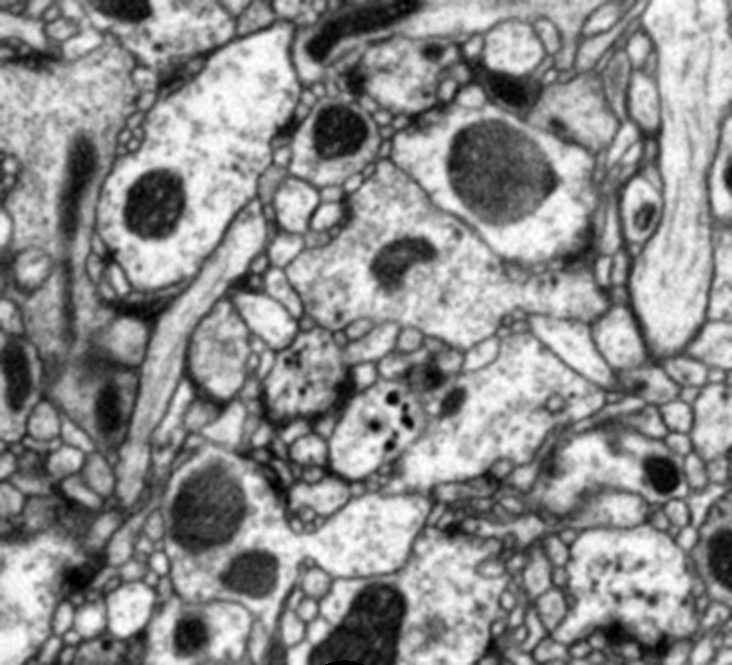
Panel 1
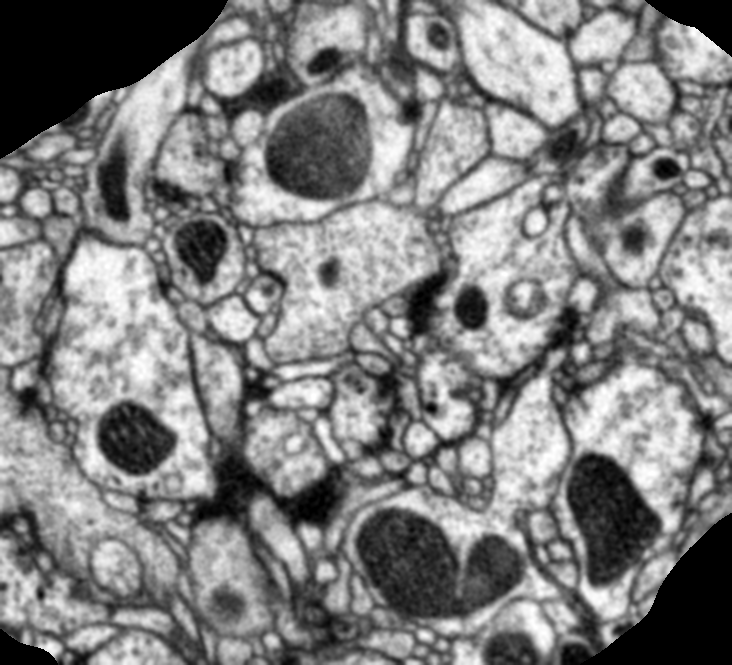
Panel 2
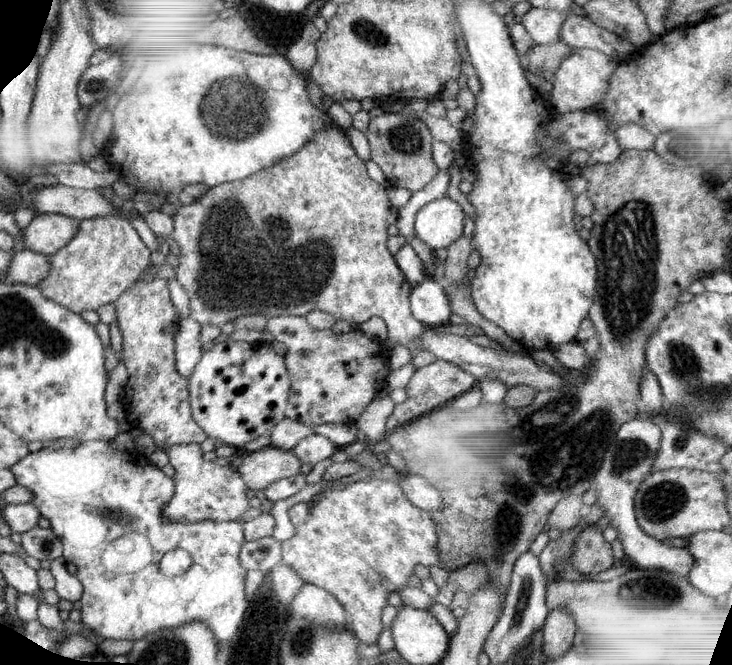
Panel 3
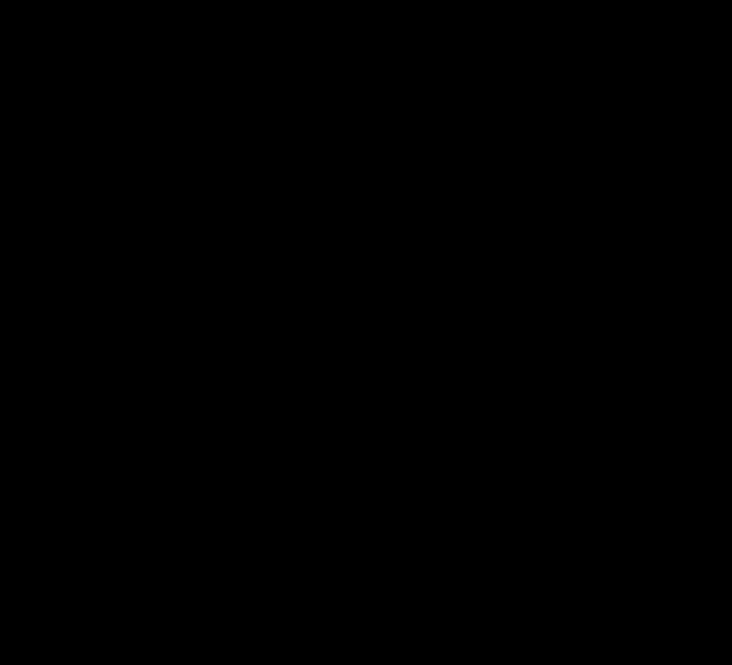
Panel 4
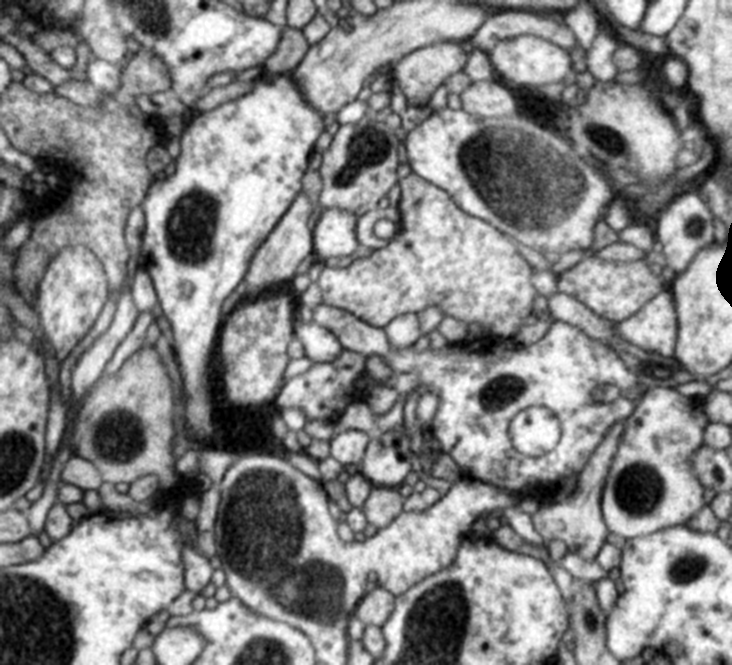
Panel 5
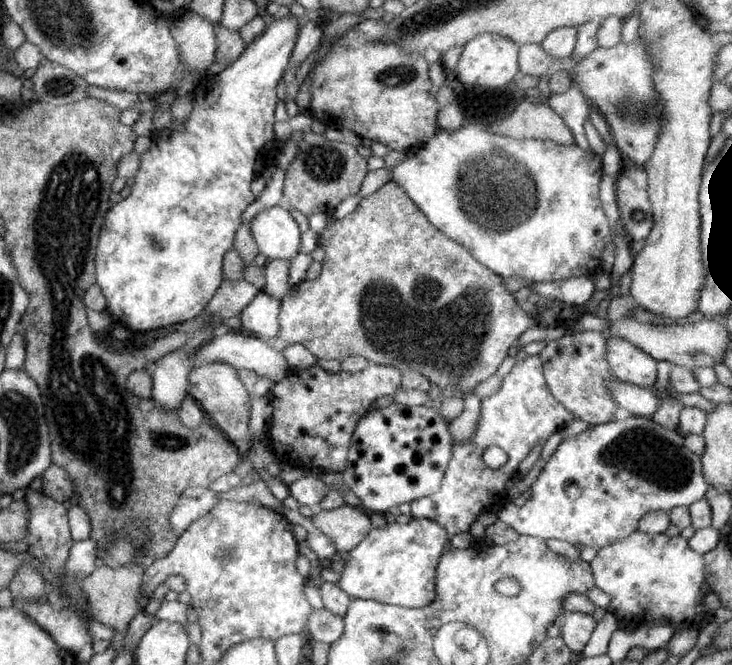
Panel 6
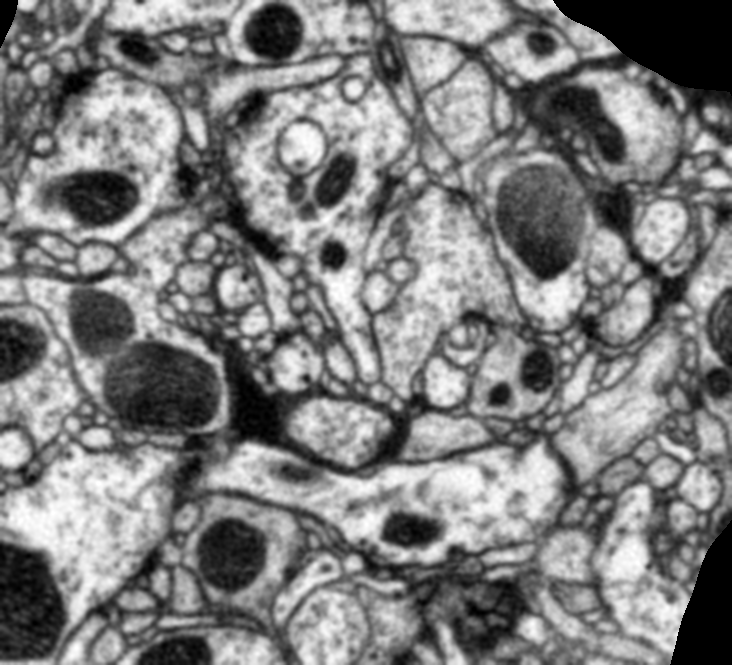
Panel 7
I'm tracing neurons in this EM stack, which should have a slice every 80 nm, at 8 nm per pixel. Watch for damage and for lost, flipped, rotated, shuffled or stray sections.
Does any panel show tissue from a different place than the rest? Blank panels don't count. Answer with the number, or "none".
none

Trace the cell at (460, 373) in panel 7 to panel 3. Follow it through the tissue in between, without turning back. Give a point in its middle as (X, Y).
(442, 221)

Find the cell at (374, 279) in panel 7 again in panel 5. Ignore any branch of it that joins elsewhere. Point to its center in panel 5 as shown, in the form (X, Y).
(402, 331)

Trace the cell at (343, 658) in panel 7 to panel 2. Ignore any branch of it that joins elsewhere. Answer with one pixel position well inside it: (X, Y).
(117, 567)

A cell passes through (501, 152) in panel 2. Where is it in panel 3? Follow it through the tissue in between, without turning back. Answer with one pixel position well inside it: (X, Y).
(46, 232)

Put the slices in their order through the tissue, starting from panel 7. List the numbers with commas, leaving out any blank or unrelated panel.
7, 5, 2, 1, 6, 3

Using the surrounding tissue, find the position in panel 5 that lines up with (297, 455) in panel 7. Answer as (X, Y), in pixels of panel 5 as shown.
(222, 383)

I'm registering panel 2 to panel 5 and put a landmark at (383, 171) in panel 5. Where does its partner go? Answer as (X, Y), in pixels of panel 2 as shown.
(233, 249)

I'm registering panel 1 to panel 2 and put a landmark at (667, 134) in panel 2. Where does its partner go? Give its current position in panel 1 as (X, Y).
(697, 457)

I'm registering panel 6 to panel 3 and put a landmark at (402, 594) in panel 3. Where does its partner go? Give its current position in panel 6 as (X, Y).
(193, 611)

